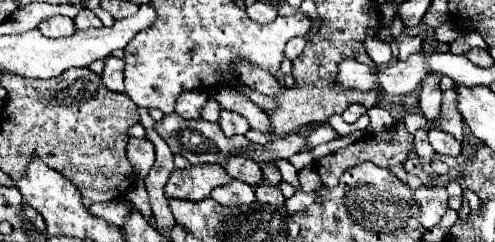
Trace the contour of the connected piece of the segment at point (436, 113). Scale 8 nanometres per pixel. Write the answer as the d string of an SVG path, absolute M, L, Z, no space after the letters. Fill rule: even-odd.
M427 78L423 82L419 92L419 108L423 116L431 122L437 122L441 118L441 90L439 90L439 78Z

